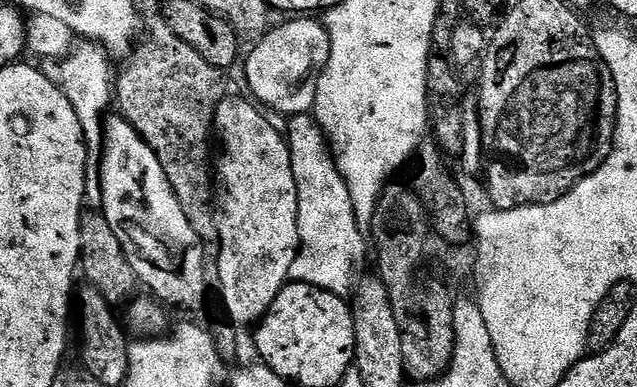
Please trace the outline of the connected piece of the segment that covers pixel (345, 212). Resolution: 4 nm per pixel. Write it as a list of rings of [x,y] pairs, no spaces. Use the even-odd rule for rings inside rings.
[[[314,115],[292,116],[286,121],[285,139],[291,155],[293,178],[297,182],[297,230],[299,252],[293,258],[290,279],[300,284],[324,288],[335,296],[352,295],[357,283],[355,271],[363,256],[364,229],[353,214],[349,186],[335,164],[335,157]]]

